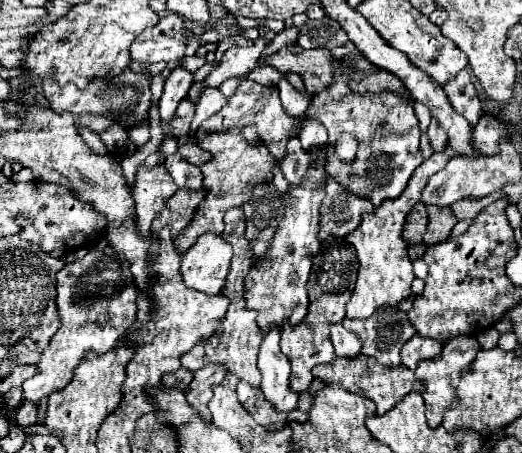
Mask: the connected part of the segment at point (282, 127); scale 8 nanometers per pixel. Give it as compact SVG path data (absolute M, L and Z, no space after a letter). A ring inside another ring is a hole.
M242 81L238 91L234 93L232 99L228 99L228 103L224 105L224 109L216 115L212 115L210 119L206 119L196 137L202 139L214 131L240 131L244 127L256 127L258 129L258 135L260 139L266 143L268 151L276 157L276 159L282 159L286 157L286 143L288 139L292 137L298 137L300 135L300 121L290 117L282 103L280 103L280 97L278 97L278 87L274 85L260 85L260 83L254 83L254 81Z

